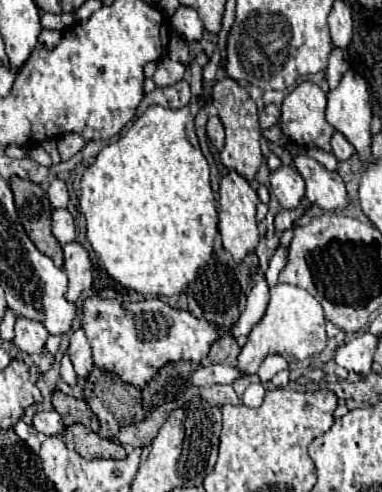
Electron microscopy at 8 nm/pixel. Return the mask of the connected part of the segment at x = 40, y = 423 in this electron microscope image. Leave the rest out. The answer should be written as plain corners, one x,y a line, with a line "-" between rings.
41,410
41,412
33,414
33,428
41,434
47,434
47,436
61,436
65,424
55,410
51,410
51,412

